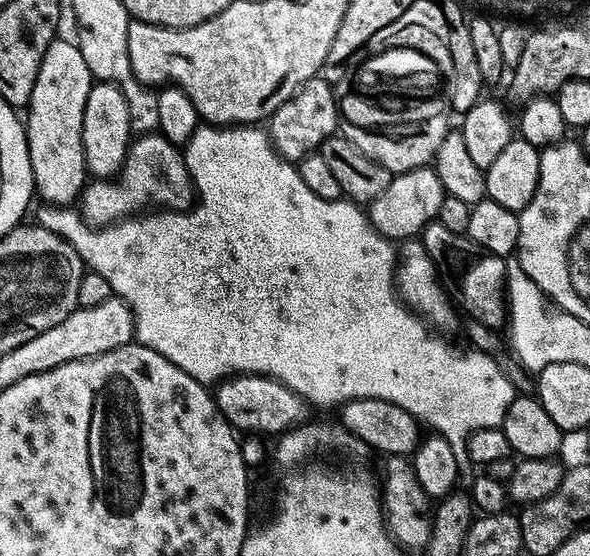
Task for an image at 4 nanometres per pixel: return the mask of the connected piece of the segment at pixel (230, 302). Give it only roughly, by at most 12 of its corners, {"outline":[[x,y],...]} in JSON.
{"outline":[[201,124],[186,212],[40,205],[193,380],[389,400],[517,397],[395,289],[392,239],[262,125]]}

